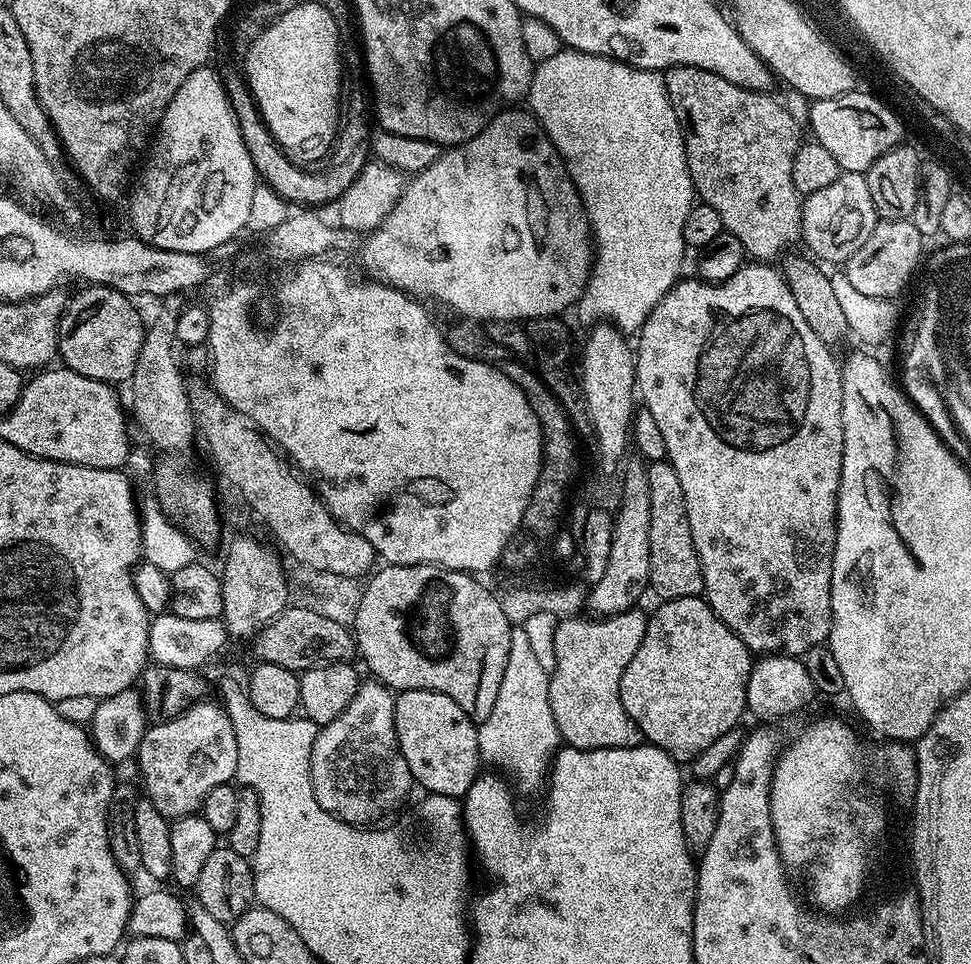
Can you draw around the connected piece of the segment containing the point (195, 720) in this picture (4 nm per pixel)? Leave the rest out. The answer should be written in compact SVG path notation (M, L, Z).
M205 698L199 704L191 704L180 716L173 720L165 720L163 724L152 724L144 733L140 743L138 761L139 779L143 782L146 798L158 806L158 814L174 821L180 816L191 816L199 813L202 802L214 786L229 783L235 777L238 766L238 742L234 734L234 726L227 712L219 703L211 704L211 699Z

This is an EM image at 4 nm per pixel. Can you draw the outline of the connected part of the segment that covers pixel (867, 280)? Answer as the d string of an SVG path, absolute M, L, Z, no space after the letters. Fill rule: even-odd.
M881 219L874 226L870 238L866 239L862 248L842 268L846 278L850 278L850 286L854 286L854 290L861 294L870 294L874 298L892 300L907 286L908 279L915 274L916 267L921 267L922 257L925 255L924 240L912 223L911 219Z

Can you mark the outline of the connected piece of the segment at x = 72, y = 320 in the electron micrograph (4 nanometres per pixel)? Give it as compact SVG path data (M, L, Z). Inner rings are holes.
M84 286L81 292L67 297L64 311L60 314L58 325L58 356L63 367L74 370L86 378L101 380L103 384L120 386L120 383L131 381L134 366L138 362L138 350L142 350L142 342L146 331L146 320L140 317L133 301L123 292L103 286Z

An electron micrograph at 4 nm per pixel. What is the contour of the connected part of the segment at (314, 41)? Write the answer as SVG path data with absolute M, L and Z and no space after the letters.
M305 2L302 6L294 6L294 10L286 10L286 14L282 14L282 18L278 18L265 32L258 34L258 38L253 44L247 45L248 57L245 58L244 64L242 63L242 72L248 81L248 89L251 90L252 97L260 107L260 115L263 116L268 129L271 130L276 143L288 153L293 161L320 160L323 156L325 159L338 139L336 111L339 110L340 104L342 108L342 96L340 100L340 32L342 32L341 25L337 24L336 19L330 14L330 10L326 10L314 2Z

